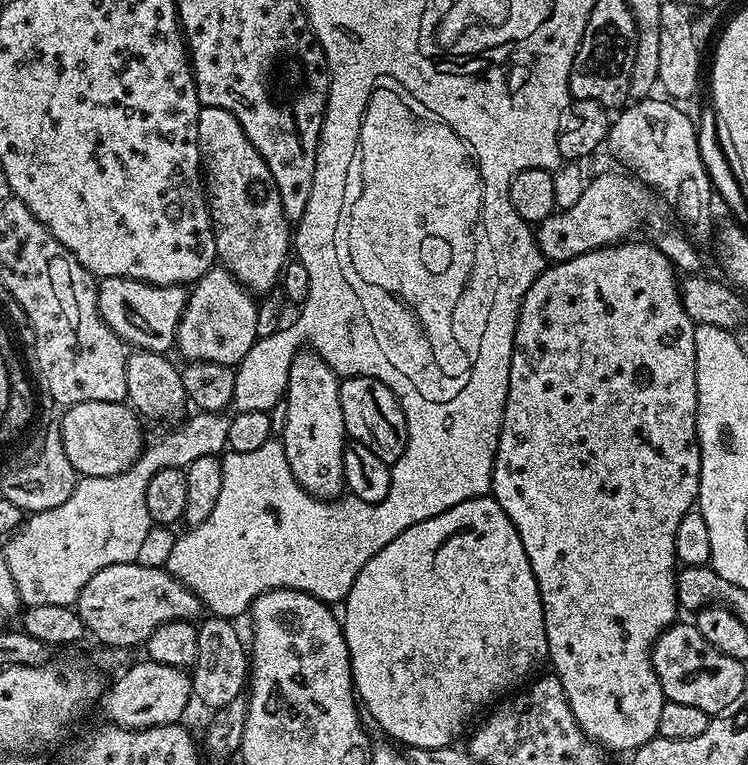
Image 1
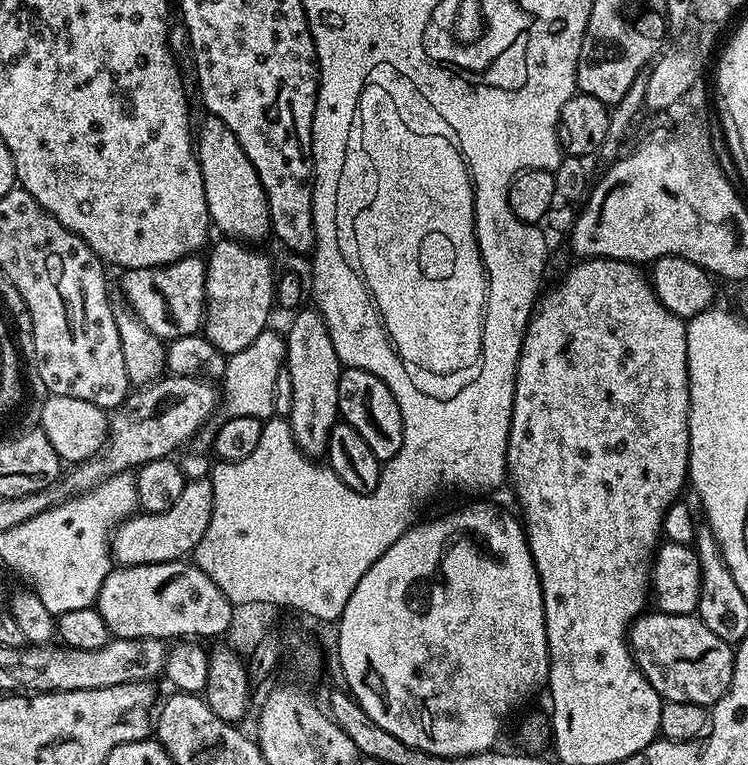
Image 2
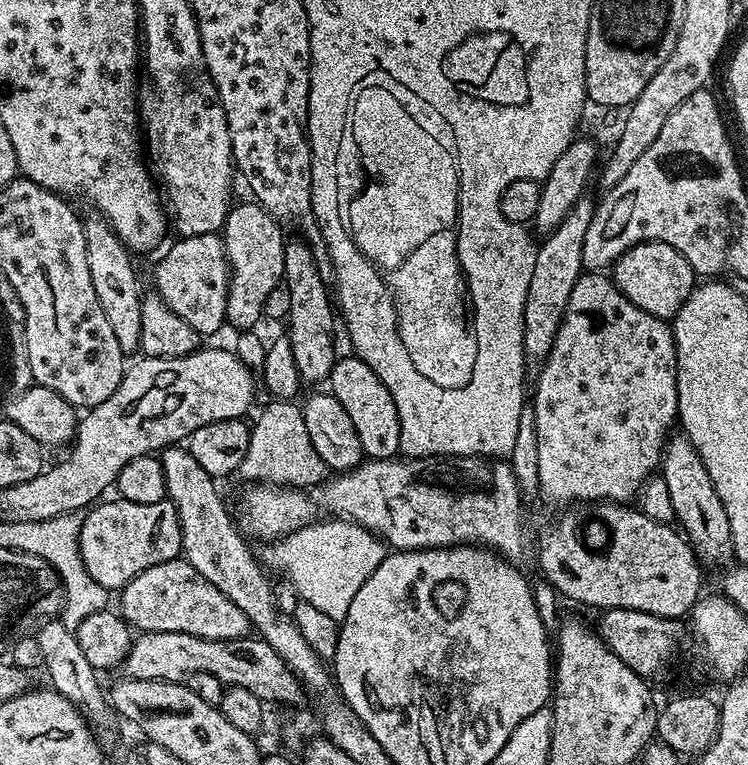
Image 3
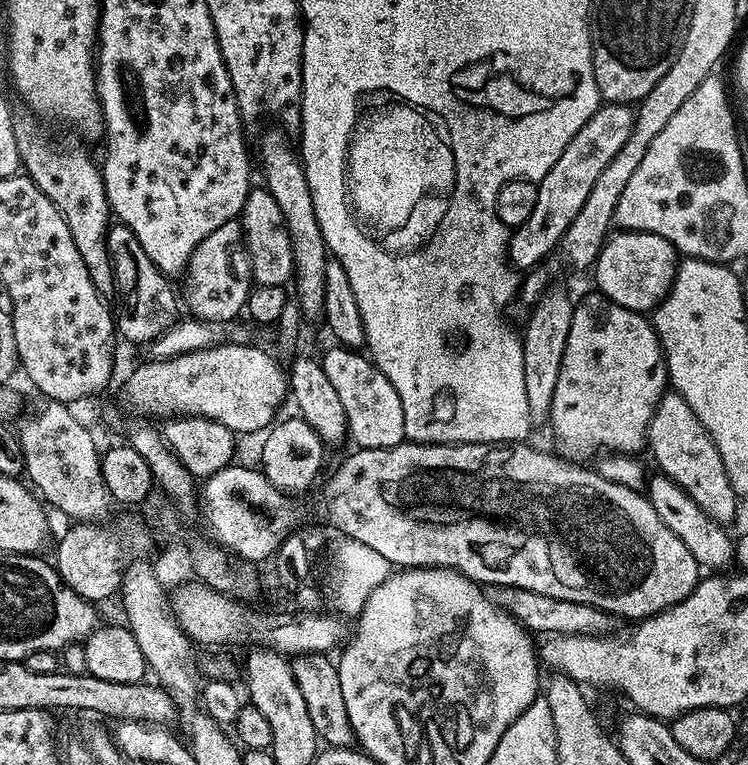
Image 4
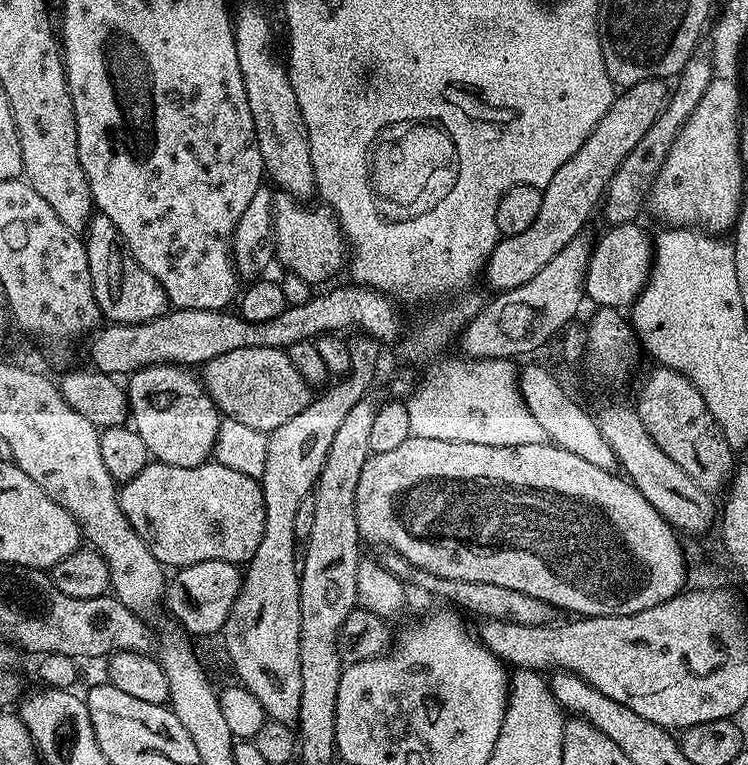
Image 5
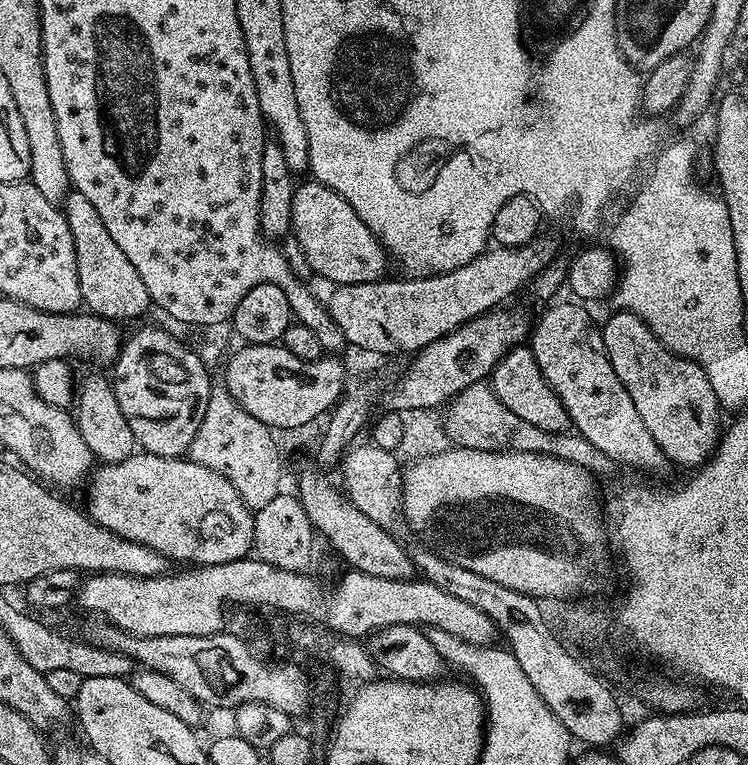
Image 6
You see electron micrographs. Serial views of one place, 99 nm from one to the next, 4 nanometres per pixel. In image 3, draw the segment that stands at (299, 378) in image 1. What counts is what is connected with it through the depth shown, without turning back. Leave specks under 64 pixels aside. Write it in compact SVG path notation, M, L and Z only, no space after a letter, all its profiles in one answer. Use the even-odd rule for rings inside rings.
M299 238L285 239L282 284L288 289L290 296L286 335L288 341L294 346L294 362L298 365L298 374L305 385L323 385L338 359L338 353L336 353L338 316L334 311L334 300L330 295L329 285L319 272L314 254L310 254L310 246L306 241Z

